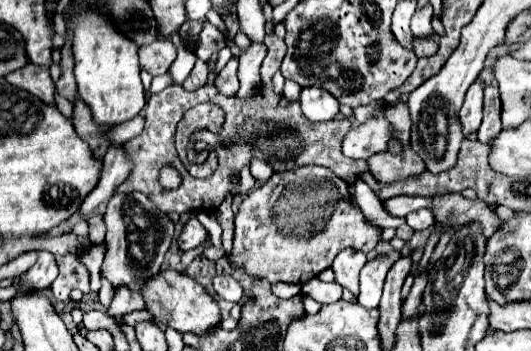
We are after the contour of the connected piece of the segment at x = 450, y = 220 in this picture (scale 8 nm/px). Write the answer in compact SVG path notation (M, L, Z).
M436 194L430 204L436 222L446 226L468 226L468 222L480 222L484 236L490 238L502 220L498 220L492 208L482 200L468 200L462 194Z

